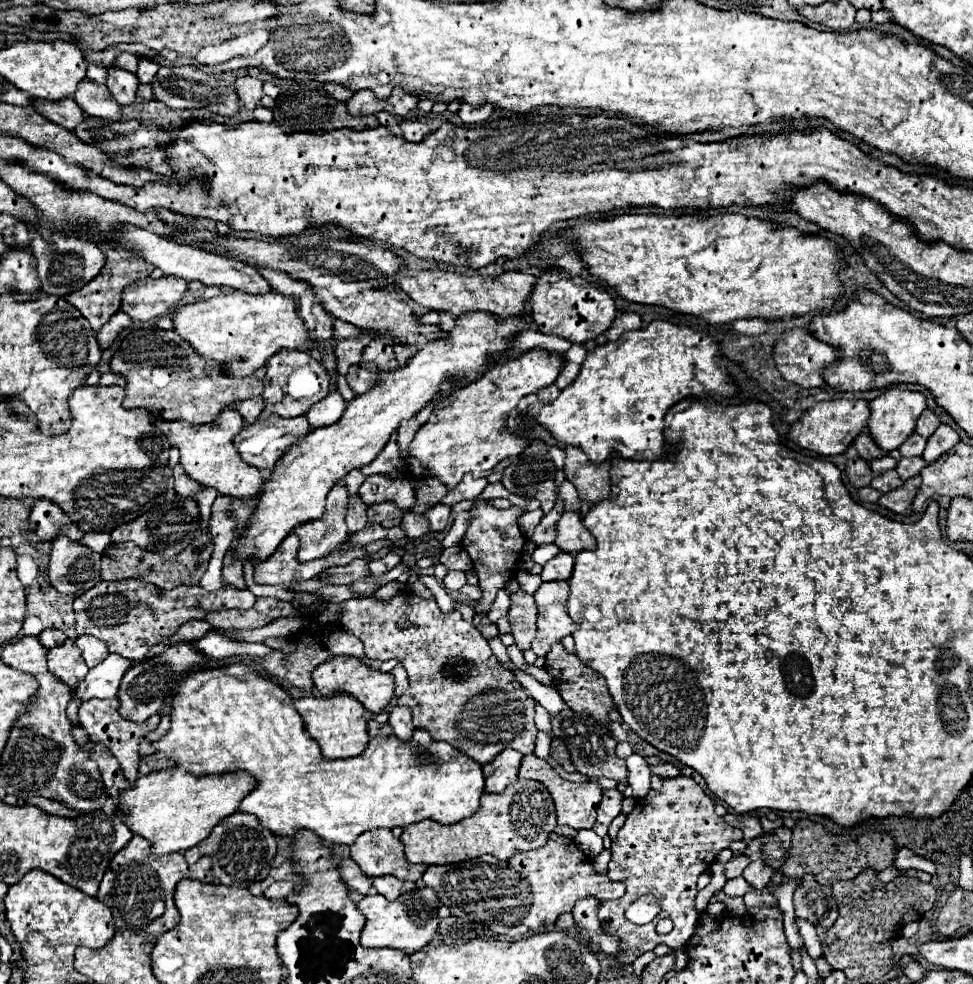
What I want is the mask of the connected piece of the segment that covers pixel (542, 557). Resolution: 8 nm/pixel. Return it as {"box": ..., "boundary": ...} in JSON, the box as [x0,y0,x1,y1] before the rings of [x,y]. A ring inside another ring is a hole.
{"box":[532,543,560,565],"boundary":[[[552,543],[552,545],[540,545],[540,547],[536,547],[536,551],[532,553],[532,559],[534,559],[534,563],[538,563],[538,565],[544,565],[546,561],[550,561],[552,557],[556,557],[560,553],[560,549]]]}

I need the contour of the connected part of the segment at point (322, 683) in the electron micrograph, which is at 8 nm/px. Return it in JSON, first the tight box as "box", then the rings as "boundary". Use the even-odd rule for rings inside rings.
{"box":[312,657,394,713],"boundary":[[[332,657],[332,659],[324,661],[314,669],[312,679],[314,679],[316,687],[322,691],[322,695],[330,695],[334,691],[346,691],[346,693],[354,695],[370,713],[382,713],[394,697],[394,675],[382,673],[380,669],[366,667],[356,657]]]}

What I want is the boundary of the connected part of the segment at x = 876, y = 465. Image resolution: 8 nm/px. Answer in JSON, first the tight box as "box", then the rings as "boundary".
{"box":[870,455,896,475],"boundary":[[[886,455],[886,457],[880,457],[880,459],[870,461],[870,467],[872,467],[874,475],[882,475],[884,471],[888,471],[888,469],[894,469],[894,467],[896,467],[896,459],[892,459],[890,455]]]}

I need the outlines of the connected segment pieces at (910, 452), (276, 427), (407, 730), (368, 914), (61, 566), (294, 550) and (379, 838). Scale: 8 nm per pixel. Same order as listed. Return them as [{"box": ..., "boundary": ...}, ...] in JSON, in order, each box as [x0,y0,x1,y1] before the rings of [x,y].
[{"box":[900,433,926,457],"boundary":[[[912,433],[900,445],[900,453],[902,453],[902,457],[918,457],[918,455],[922,455],[924,447],[926,447],[926,439],[922,435],[918,435],[918,433]]]},{"box":[234,415,310,469],"boundary":[[[270,415],[268,419],[258,419],[252,425],[244,425],[242,431],[234,437],[234,447],[240,453],[240,457],[258,469],[274,469],[276,461],[300,439],[304,439],[310,433],[310,425],[304,417],[296,419],[284,419],[280,415]]]},{"box":[388,707,414,741],"boundary":[[[392,707],[390,711],[390,719],[388,719],[388,725],[394,729],[394,735],[400,737],[402,741],[408,741],[412,737],[412,731],[414,731],[414,725],[412,725],[412,711],[408,707]]]},{"box":[356,887,438,953],"boundary":[[[418,887],[410,893],[404,893],[396,901],[388,901],[380,893],[370,893],[356,903],[358,911],[366,917],[366,925],[360,935],[362,947],[390,947],[404,953],[420,951],[436,933],[438,927],[438,899],[436,893],[428,887]]]},{"box":[48,535,100,595],"boundary":[[[58,535],[52,541],[50,565],[48,565],[48,579],[52,587],[66,595],[82,595],[84,591],[92,589],[100,581],[100,555],[92,549],[84,547],[82,543],[70,541],[66,535]]]},{"box":[254,531,324,585],"boundary":[[[292,531],[278,549],[264,561],[254,561],[254,579],[256,583],[266,585],[288,585],[294,581],[314,579],[320,571],[324,571],[324,559],[300,563],[298,561],[298,535]]]},{"box":[350,829,426,881],"boundary":[[[370,829],[366,833],[362,833],[356,843],[350,847],[350,857],[358,863],[358,867],[368,875],[368,877],[386,877],[386,875],[392,875],[396,879],[410,879],[410,881],[418,881],[424,871],[426,871],[426,865],[412,865],[408,863],[406,855],[404,855],[404,843],[394,837],[388,829]]]}]

